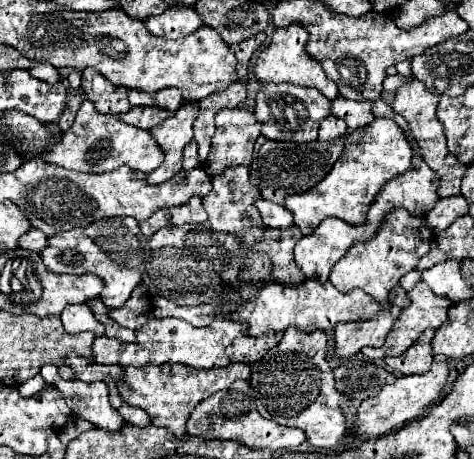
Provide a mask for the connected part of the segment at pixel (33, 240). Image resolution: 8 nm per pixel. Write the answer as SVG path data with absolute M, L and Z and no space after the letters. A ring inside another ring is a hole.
M32 229L30 233L26 233L26 237L22 237L22 241L20 241L22 249L36 251L36 253L46 249L46 245L48 245L48 237L42 231L38 231L38 229Z

